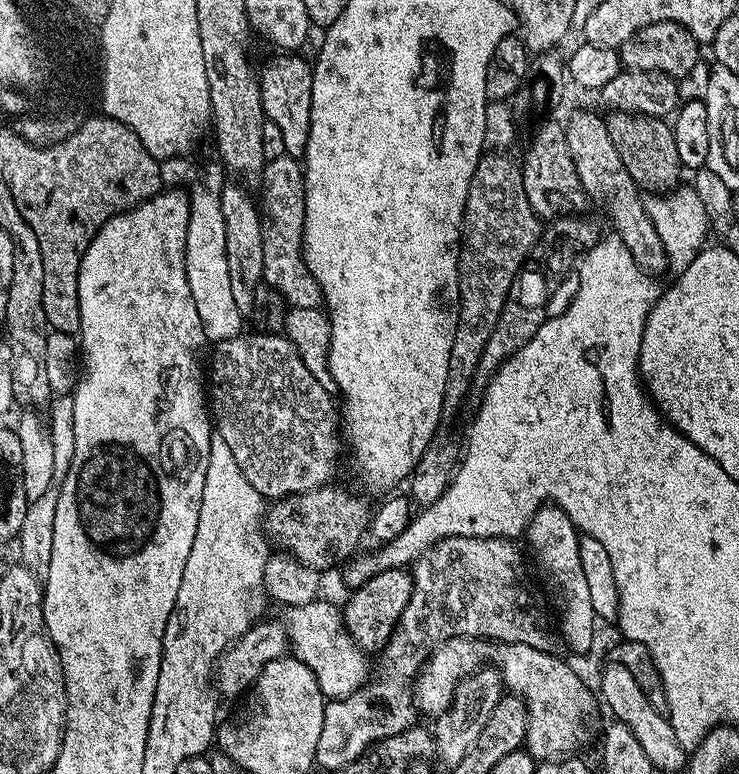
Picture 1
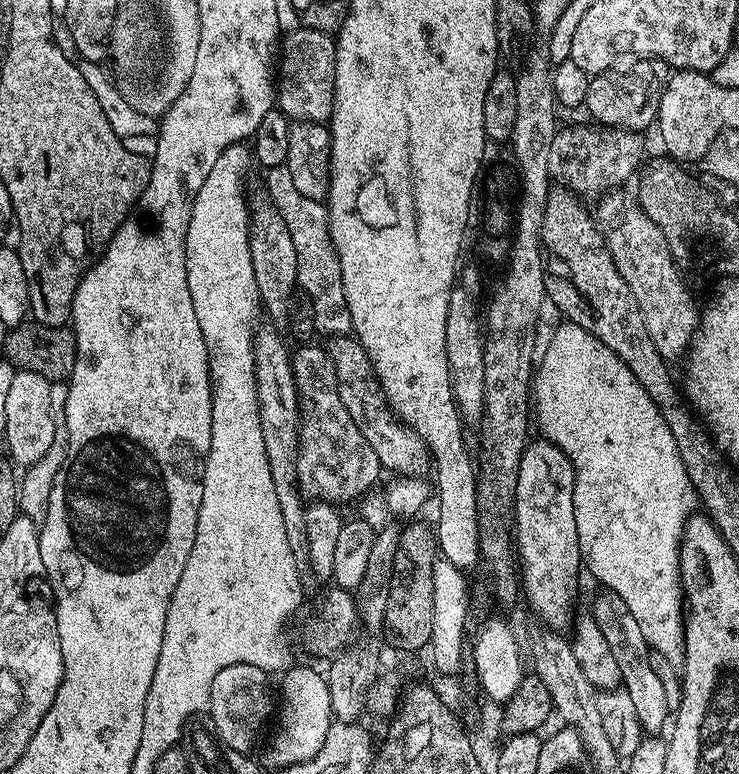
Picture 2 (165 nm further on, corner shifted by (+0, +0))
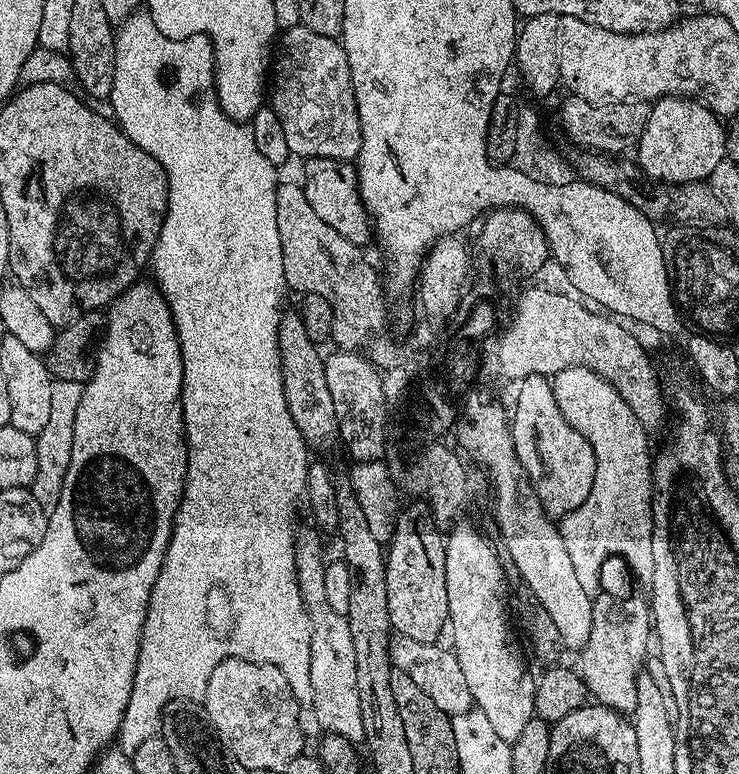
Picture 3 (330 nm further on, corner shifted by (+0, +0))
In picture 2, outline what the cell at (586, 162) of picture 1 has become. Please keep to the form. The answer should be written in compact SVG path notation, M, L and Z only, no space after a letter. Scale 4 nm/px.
M608 206L602 214L608 222L602 226L607 248L618 272L638 300L650 338L667 362L678 357L681 359L699 327L700 314L698 308L696 312L683 273L673 262L665 235L638 206Z

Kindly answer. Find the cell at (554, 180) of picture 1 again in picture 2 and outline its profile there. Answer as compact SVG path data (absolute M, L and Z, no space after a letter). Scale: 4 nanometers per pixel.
M561 186L562 188L553 187L548 194L548 200L546 204L546 214L544 215L543 222L540 227L540 240L543 249L549 253L551 258L549 261L545 263L545 297L547 301L552 305L552 303L565 315L563 316L569 323L576 324L578 326L582 326L584 330L588 333L594 334L599 341L602 341L604 345L610 347L610 350L614 350L616 354L618 354L621 361L623 361L624 365L630 370L632 374L638 379L639 384L642 386L644 390L648 394L650 394L651 401L654 402L655 405L658 406L660 413L663 418L666 420L666 424L671 428L678 422L678 415L676 416L676 388L678 392L678 386L674 384L674 380L672 378L672 374L669 370L671 368L669 363L663 358L663 356L656 349L656 344L650 338L650 334L648 334L648 330L646 330L646 324L644 324L644 316L640 310L640 306L638 306L638 300L634 297L634 293L632 293L632 289L630 285L626 283L624 278L620 272L618 272L618 268L616 268L616 264L613 260L613 256L610 254L607 245L606 239L604 238L603 231L596 226L593 218L590 216L589 212L584 208L582 201L579 197L576 197L567 187Z

